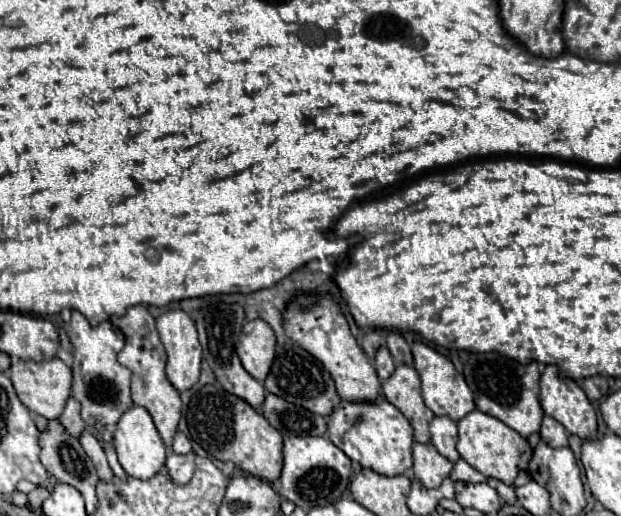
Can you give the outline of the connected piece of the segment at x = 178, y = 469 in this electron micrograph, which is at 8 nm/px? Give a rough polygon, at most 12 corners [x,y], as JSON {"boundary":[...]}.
{"boundary":[[194,453],[166,457],[174,485],[186,485],[194,473]]}

